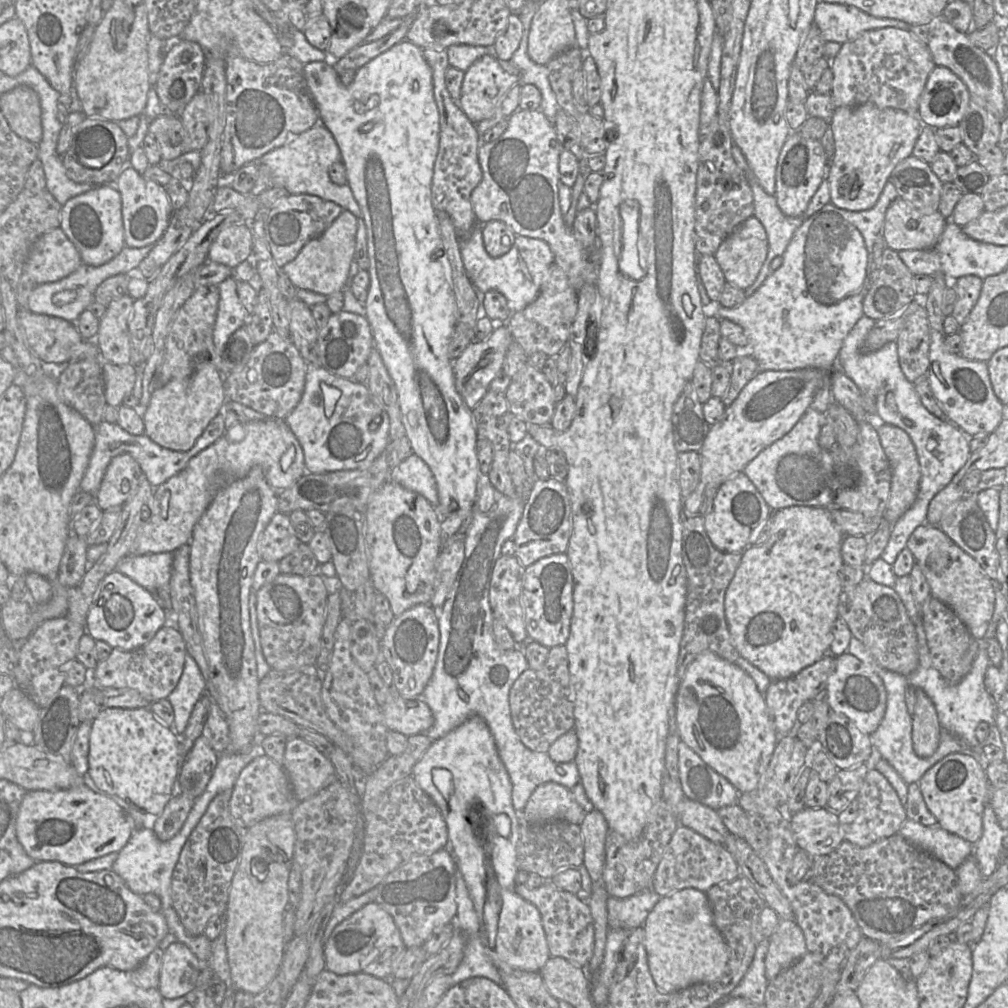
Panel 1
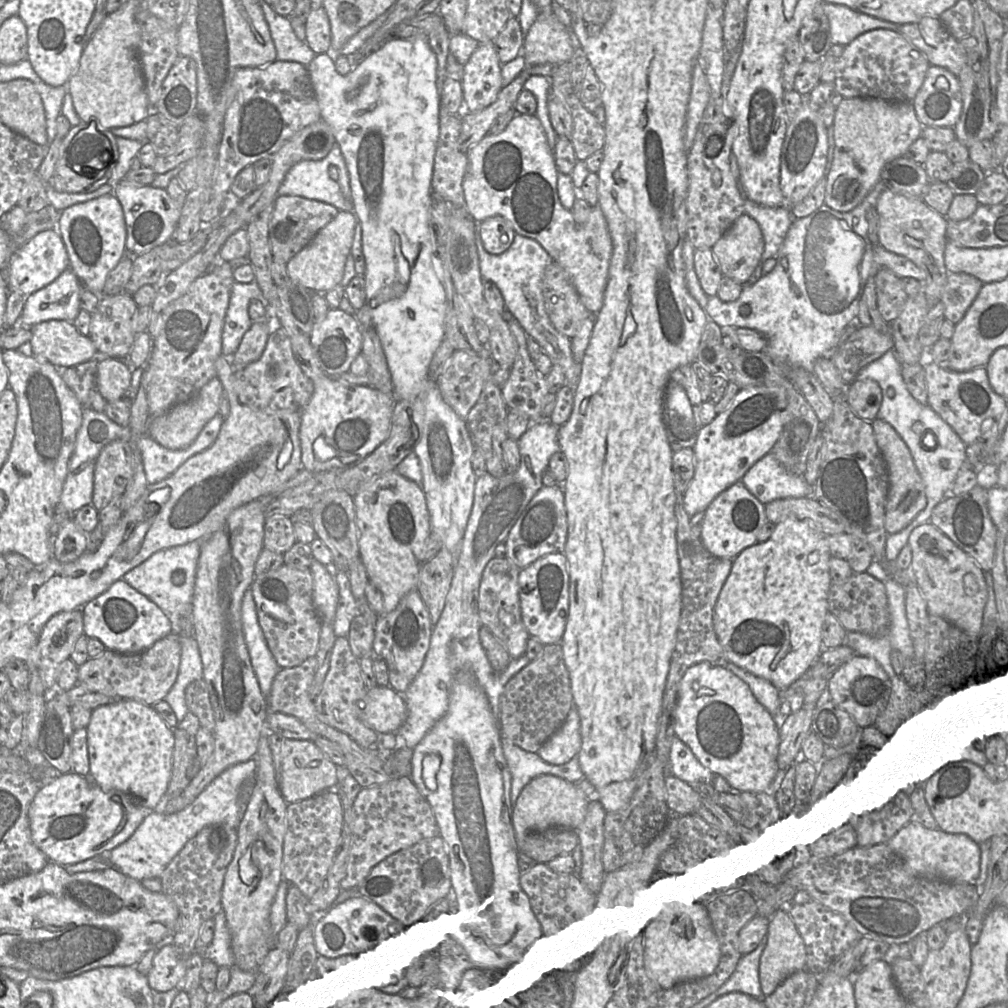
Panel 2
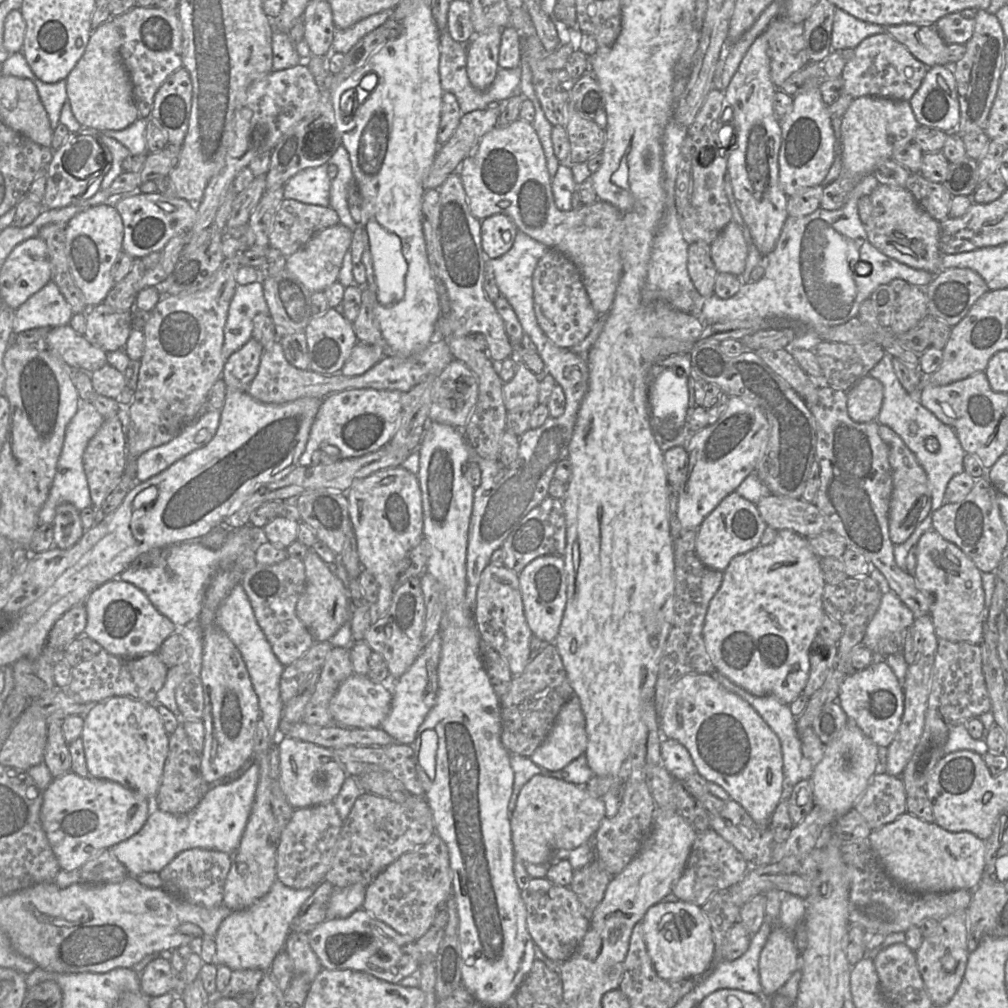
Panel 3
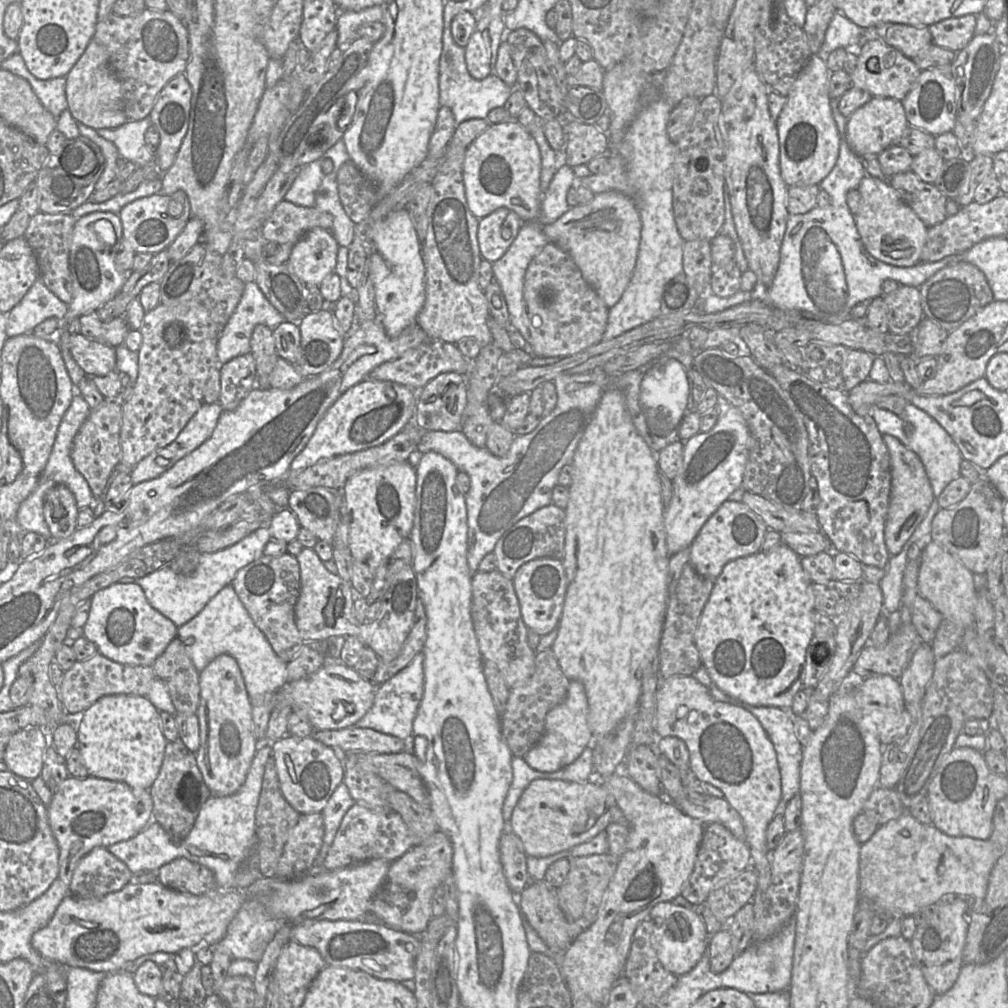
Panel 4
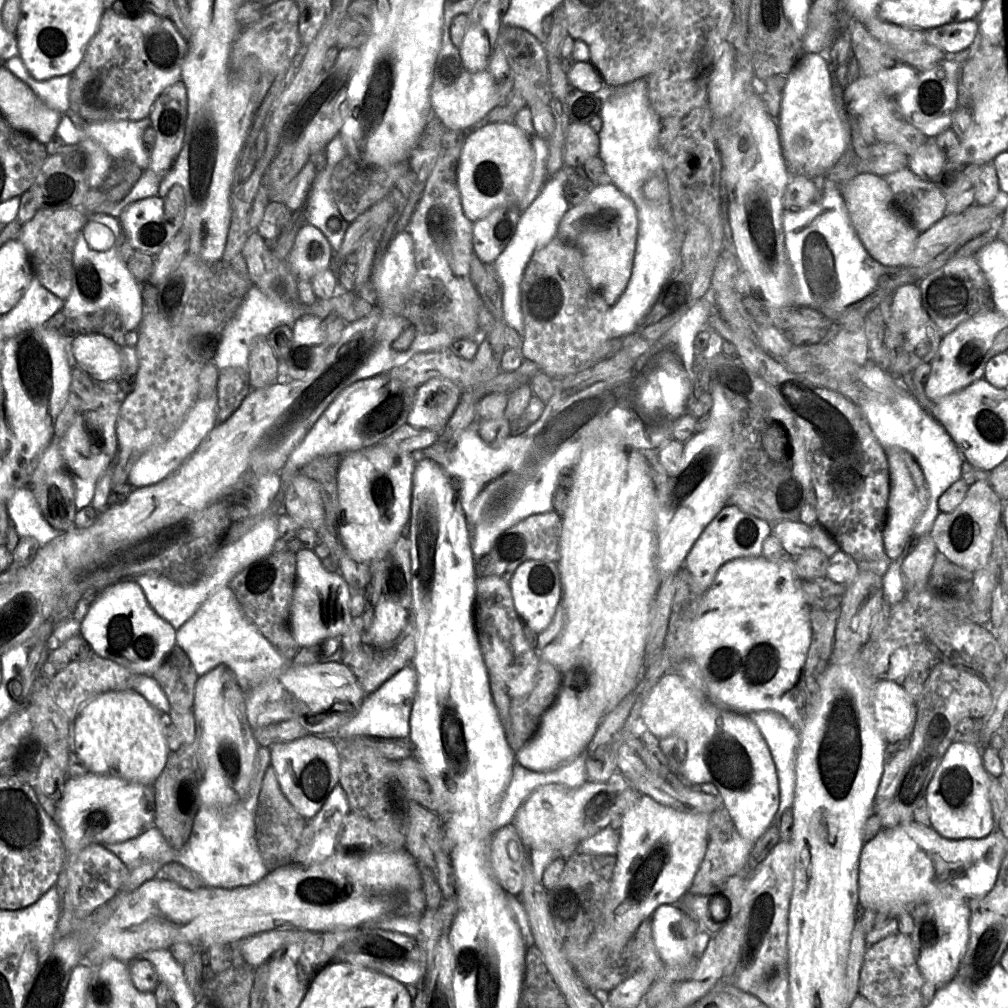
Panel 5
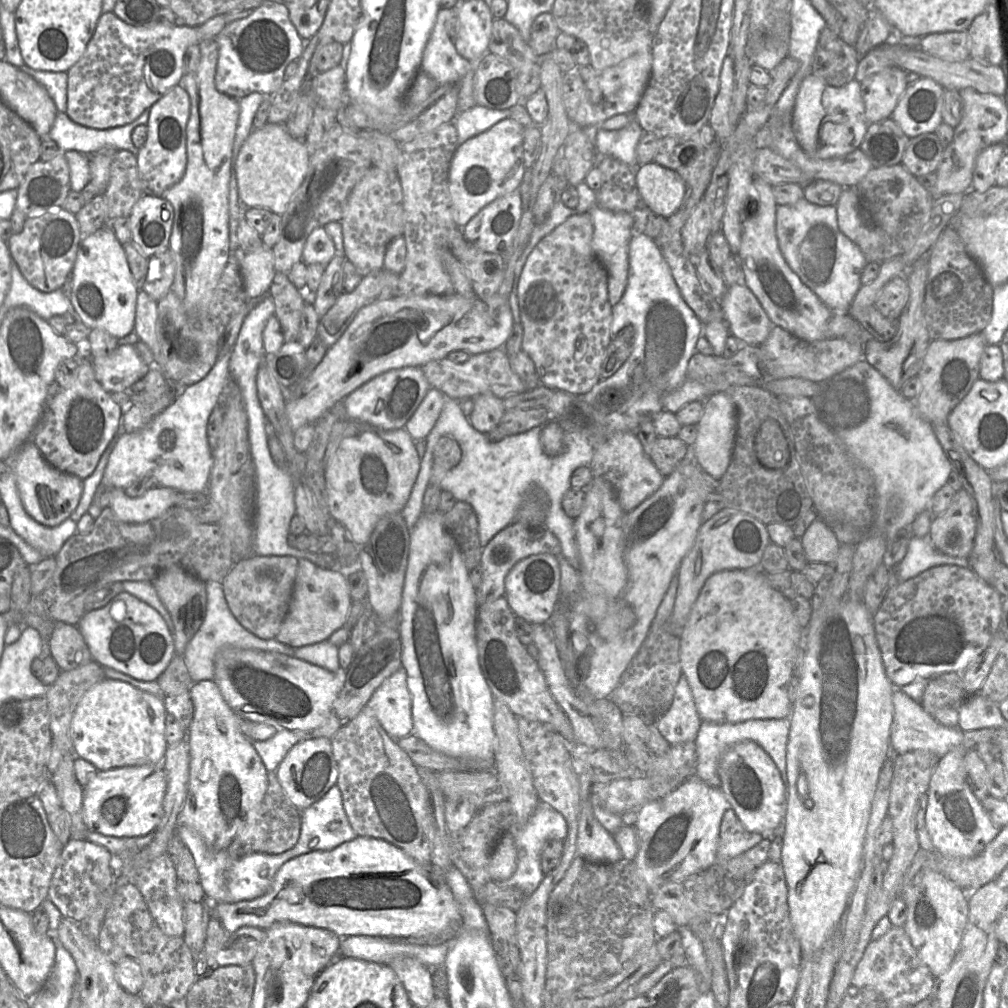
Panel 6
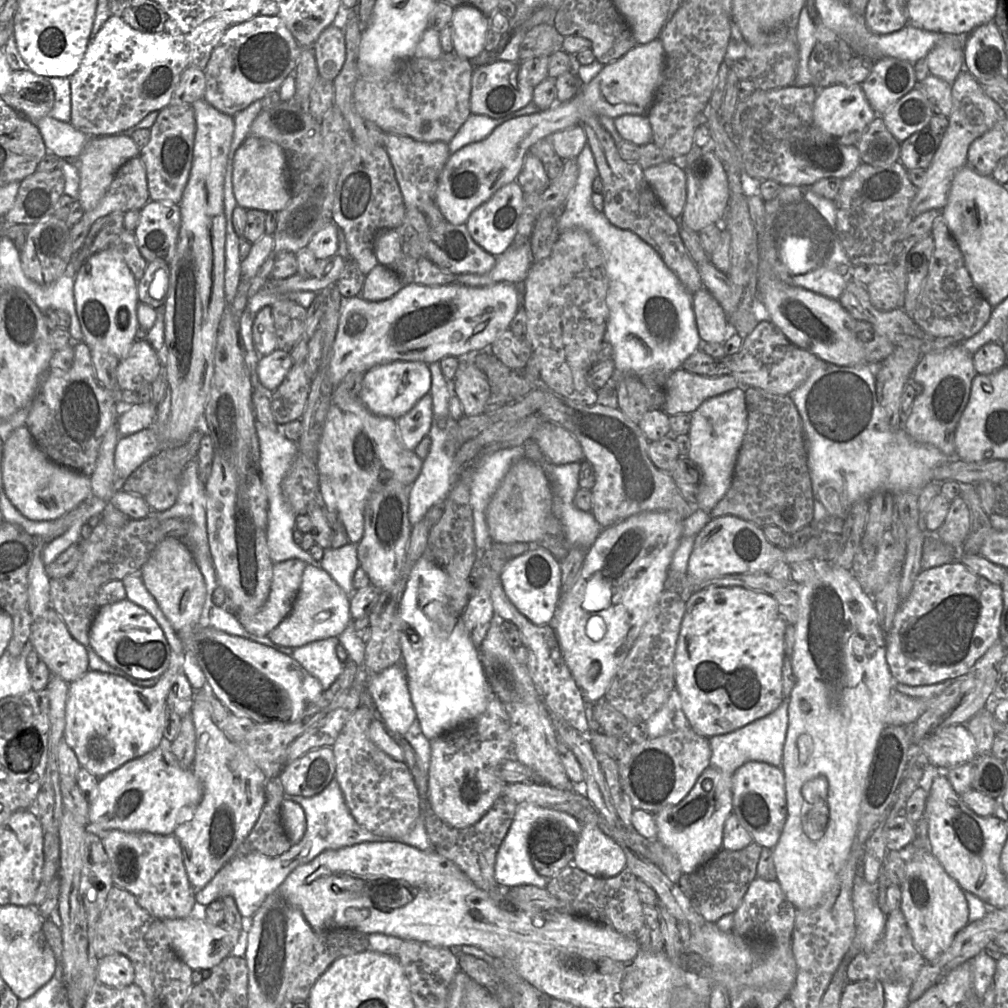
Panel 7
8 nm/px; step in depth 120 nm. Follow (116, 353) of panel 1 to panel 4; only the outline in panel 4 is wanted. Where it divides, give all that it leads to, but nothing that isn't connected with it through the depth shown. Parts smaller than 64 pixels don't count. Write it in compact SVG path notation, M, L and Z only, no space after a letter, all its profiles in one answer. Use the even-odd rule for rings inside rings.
M97 310L79 317L81 333L86 338L108 344L114 348L123 344L130 331L125 316L112 319L109 322L100 320Z

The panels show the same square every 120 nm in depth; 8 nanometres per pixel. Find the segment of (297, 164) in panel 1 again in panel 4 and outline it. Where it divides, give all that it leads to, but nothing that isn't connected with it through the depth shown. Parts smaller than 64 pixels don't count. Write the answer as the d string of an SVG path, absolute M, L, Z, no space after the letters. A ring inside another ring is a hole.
M323 155L300 168L300 171L284 196L284 200L302 207L314 207L315 196L324 174L322 172Z

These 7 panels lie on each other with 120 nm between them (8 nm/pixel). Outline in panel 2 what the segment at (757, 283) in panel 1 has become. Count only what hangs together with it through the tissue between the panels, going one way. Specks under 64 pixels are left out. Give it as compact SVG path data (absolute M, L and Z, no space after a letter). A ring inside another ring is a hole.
M736 181L738 190L744 200L745 214L751 216L760 226L764 238L764 250L754 272L743 284L744 287L754 285L763 275L763 264L770 258L776 257L794 218L790 206L766 207L751 201L745 193L741 181Z

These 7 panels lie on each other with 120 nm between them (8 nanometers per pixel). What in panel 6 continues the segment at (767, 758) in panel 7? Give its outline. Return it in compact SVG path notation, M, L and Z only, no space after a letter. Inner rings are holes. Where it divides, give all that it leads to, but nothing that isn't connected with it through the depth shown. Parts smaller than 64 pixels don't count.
M789 717L781 719L753 719L737 723L701 721L695 740L697 753L695 776L711 787L720 788L721 779L718 773L718 765L722 754L737 743L753 741L760 745L775 762L781 774L788 799L786 749L790 726L791 720Z

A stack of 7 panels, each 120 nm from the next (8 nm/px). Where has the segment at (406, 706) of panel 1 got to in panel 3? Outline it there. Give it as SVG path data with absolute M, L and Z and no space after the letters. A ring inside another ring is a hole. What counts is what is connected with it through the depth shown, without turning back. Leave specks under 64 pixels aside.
M356 673L345 679L329 705L333 723L348 728L379 728L391 709L392 694L381 683Z

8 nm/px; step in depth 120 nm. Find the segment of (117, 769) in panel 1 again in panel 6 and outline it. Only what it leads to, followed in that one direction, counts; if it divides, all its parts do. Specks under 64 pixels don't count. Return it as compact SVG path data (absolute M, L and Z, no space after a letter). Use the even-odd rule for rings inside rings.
M106 677L91 687L76 706L71 721L74 754L93 764L98 771L123 766L161 764L168 746L165 739L166 713L163 697L142 691L127 682Z

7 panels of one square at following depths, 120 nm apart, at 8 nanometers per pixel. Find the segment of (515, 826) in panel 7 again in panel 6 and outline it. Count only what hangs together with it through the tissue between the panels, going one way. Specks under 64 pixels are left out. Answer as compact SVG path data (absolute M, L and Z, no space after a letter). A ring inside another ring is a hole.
M540 803L528 822L522 827L514 827L512 833L518 852L517 869L509 879L496 883L515 887L527 898L538 888L545 876L541 869L541 851L545 842L550 839L565 840L568 836L568 824L559 812Z

